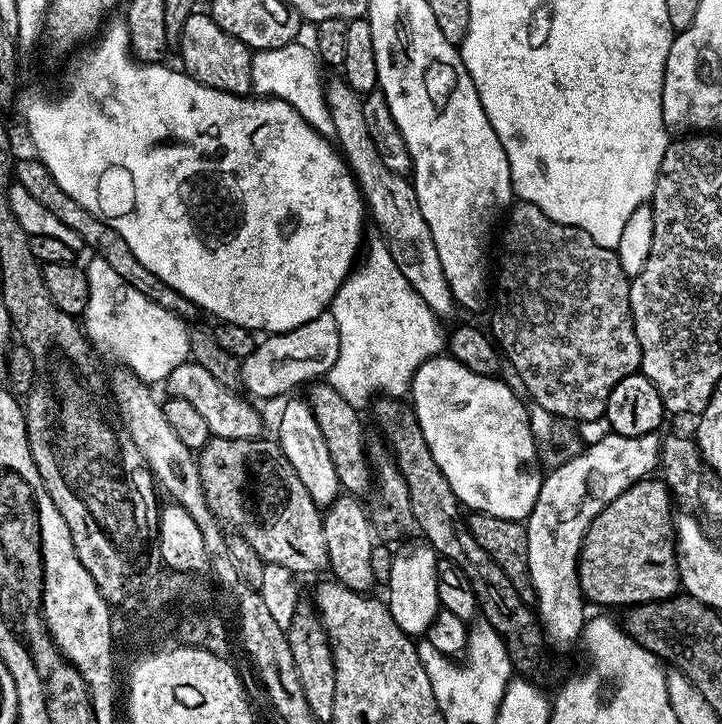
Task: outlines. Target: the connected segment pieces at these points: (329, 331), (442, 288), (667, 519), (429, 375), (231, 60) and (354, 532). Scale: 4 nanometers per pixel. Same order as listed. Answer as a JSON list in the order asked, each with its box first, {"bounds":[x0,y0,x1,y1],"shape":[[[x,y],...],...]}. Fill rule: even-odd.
[{"bounds":[240,311,339,398],"shape":[[[331,311],[324,312],[318,318],[310,318],[310,322],[306,322],[302,326],[298,326],[294,330],[290,330],[289,332],[277,332],[275,334],[269,335],[267,338],[261,339],[259,343],[257,343],[256,349],[254,349],[247,358],[240,365],[240,378],[242,381],[242,388],[245,393],[249,397],[257,398],[256,396],[280,396],[283,397],[285,394],[283,392],[288,392],[291,388],[296,388],[301,384],[301,386],[307,385],[309,382],[319,381],[321,378],[327,377],[328,371],[335,364],[335,359],[338,358],[339,352],[339,338],[338,338],[338,330],[335,326],[335,320],[332,317]]]},{"bounds":[324,78,457,318],"shape":[[[336,78],[325,83],[324,97],[330,110],[330,118],[334,122],[332,136],[350,175],[356,180],[356,187],[360,189],[360,195],[370,213],[371,223],[372,220],[376,223],[375,231],[384,237],[395,265],[433,314],[437,318],[450,315],[452,308],[457,307],[457,302],[446,282],[442,258],[438,258],[438,246],[434,246],[430,226],[426,226],[426,218],[422,218],[411,179],[407,175],[390,171],[382,158],[378,158],[378,152],[370,138],[370,130],[366,130],[361,93],[355,92],[343,78]]]},{"bounds":[578,478,681,605],"shape":[[[645,478],[631,484],[622,494],[618,494],[618,498],[614,498],[614,502],[610,502],[596,515],[584,535],[578,562],[580,589],[589,605],[649,604],[655,600],[668,600],[681,591],[676,565],[672,504],[674,505],[673,497],[663,479]]]},{"bounds":[410,354,542,522],"shape":[[[448,354],[436,355],[422,362],[412,378],[410,407],[416,413],[418,426],[422,426],[434,462],[438,462],[446,482],[450,482],[457,500],[465,509],[473,508],[476,514],[492,516],[498,522],[527,521],[534,510],[534,502],[538,502],[542,479],[540,464],[536,461],[538,441],[528,420],[529,409],[524,408],[525,401],[520,399],[503,379],[474,374],[474,370]],[[512,494],[516,498],[528,496],[525,504],[512,504]]]},{"bounds":[180,10,252,96],"shape":[[[193,10],[180,25],[180,60],[183,71],[193,76],[199,84],[210,86],[214,90],[229,92],[235,96],[246,96],[252,92],[250,66],[252,52],[248,45],[238,38],[226,34],[218,22],[214,22],[207,11]]]},{"bounds":[322,494,377,594],"shape":[[[341,494],[333,504],[323,509],[322,515],[328,547],[328,568],[336,575],[333,576],[335,583],[355,592],[368,594],[377,583],[372,569],[374,533],[369,509],[364,509],[360,503],[361,501],[351,494]]]}]

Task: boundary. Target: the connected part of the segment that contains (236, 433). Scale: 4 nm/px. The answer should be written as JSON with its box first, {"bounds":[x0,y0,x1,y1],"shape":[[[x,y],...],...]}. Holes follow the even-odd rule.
{"bounds":[167,362,264,439],"shape":[[[195,362],[179,364],[167,378],[168,396],[186,398],[190,406],[195,406],[206,418],[206,426],[210,426],[212,436],[218,439],[261,439],[264,420],[255,408],[251,399],[245,398],[239,391],[220,384],[206,366],[198,366]],[[244,399],[244,400],[243,400]],[[252,403],[252,404],[251,404]]]}

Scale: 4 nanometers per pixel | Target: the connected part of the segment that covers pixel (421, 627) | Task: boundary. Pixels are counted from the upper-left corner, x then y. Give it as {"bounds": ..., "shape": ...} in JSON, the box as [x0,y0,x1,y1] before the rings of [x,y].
{"bounds":[386,536,440,636],"shape":[[[412,536],[405,539],[390,558],[390,574],[386,581],[386,603],[399,628],[411,636],[425,635],[440,609],[437,596],[437,554],[427,539]]]}

